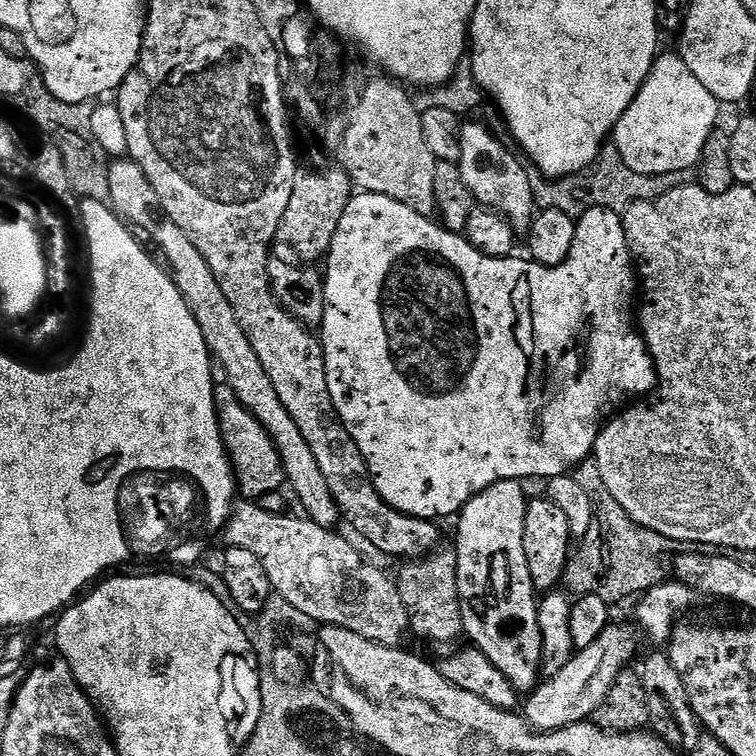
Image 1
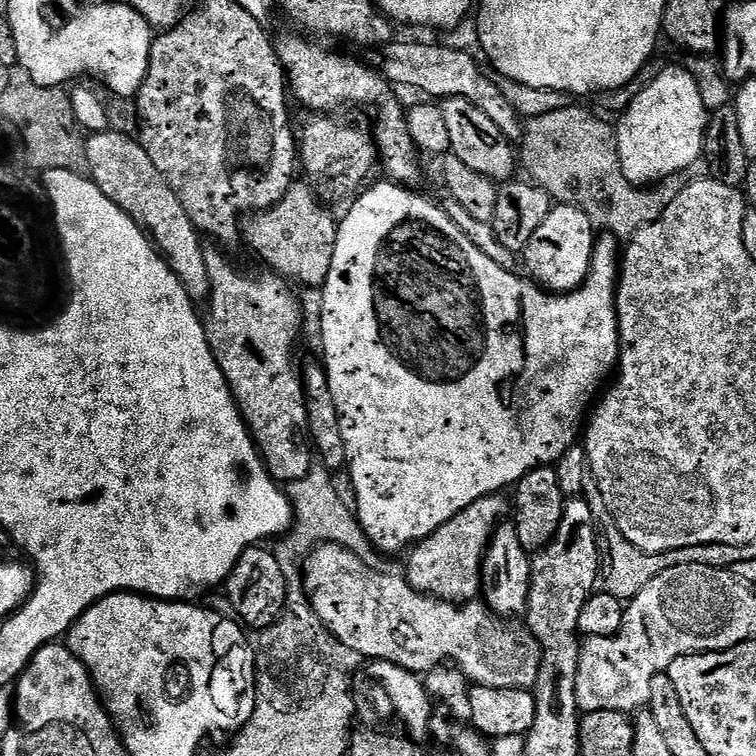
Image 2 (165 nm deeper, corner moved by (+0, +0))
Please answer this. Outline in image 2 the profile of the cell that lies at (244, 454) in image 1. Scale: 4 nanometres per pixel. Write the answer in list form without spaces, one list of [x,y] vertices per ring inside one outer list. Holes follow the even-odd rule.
[[[216,246],[205,247],[204,257],[206,258],[206,274],[210,274],[210,290],[212,291],[206,301],[208,307],[208,316],[204,320],[204,333],[206,334],[206,342],[210,346],[210,350],[214,354],[214,358],[218,362],[218,366],[222,370],[222,374],[226,378],[226,382],[232,391],[232,397],[236,400],[236,405],[240,411],[240,416],[244,420],[248,433],[252,435],[253,442],[256,443],[256,449],[260,451],[260,457],[263,458],[264,464],[268,468],[268,473],[273,480],[277,482],[291,482],[293,480],[301,480],[306,478],[306,474],[310,474],[310,470],[314,467],[314,445],[312,442],[312,434],[310,432],[310,418],[308,417],[308,403],[304,397],[304,377],[302,375],[301,365],[296,365],[296,339],[300,336],[300,304],[296,301],[293,285],[285,280],[283,276],[277,276],[271,270],[263,270],[264,272],[243,272],[234,261],[228,256],[223,256],[221,249]]]

